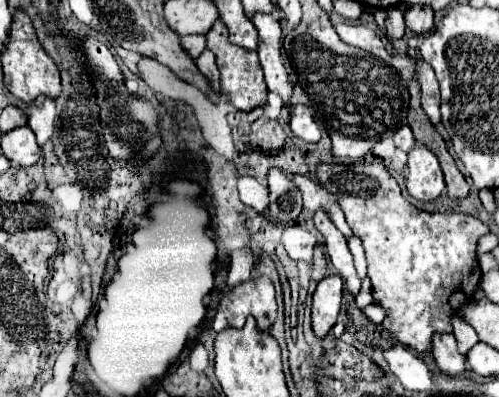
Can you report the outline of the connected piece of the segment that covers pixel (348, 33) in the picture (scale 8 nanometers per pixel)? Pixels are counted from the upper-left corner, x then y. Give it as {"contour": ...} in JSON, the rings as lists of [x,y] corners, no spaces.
{"contour":[[[349,23],[335,25],[335,31],[345,43],[359,47],[359,49],[365,49],[365,51],[373,53],[375,57],[383,59],[385,63],[391,63],[391,53],[385,49],[383,39],[375,31],[371,31],[363,25],[349,25]]]}

